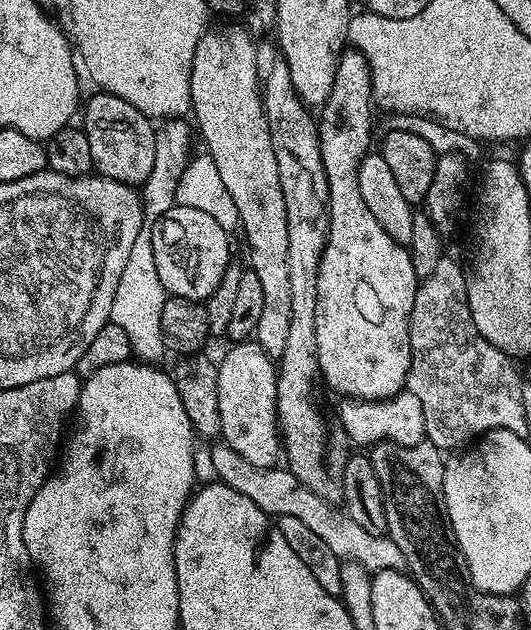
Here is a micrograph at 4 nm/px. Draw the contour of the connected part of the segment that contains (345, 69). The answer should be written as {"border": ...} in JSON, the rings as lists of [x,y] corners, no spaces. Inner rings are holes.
{"border":[[[357,49],[343,50],[338,56],[336,65],[336,77],[334,78],[334,88],[328,97],[328,101],[320,108],[320,118],[318,124],[318,140],[320,141],[320,155],[324,161],[324,173],[328,177],[330,186],[330,228],[326,238],[326,248],[320,261],[318,270],[318,280],[316,281],[316,355],[318,357],[318,370],[321,378],[326,378],[326,383],[334,391],[339,391],[339,396],[349,397],[351,399],[390,399],[393,395],[398,394],[406,385],[408,369],[410,368],[410,314],[412,305],[416,301],[418,292],[419,277],[416,269],[410,260],[410,252],[403,244],[397,243],[388,233],[384,233],[384,228],[376,217],[372,217],[372,212],[368,209],[368,204],[364,197],[360,197],[360,165],[362,159],[371,150],[370,147],[370,107],[374,90],[370,87],[370,66],[368,61],[363,57],[362,52]]]}

